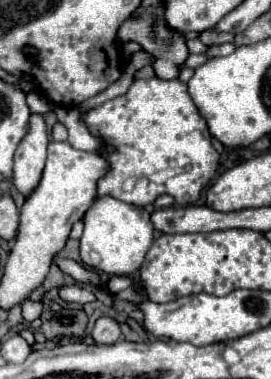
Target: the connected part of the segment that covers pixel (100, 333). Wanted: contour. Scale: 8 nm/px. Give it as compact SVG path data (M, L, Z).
M99 318L91 332L91 338L95 344L115 344L119 334L121 334L121 328L113 318Z

